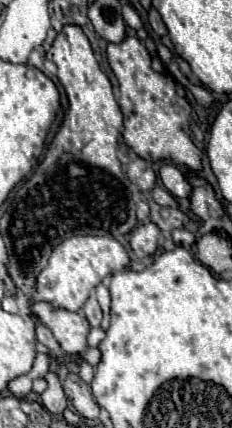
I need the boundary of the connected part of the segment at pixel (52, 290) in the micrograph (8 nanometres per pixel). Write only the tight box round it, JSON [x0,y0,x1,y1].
[34,235,130,311]

